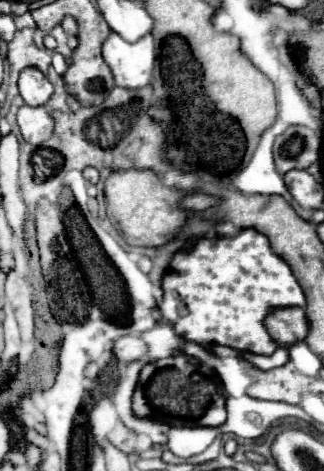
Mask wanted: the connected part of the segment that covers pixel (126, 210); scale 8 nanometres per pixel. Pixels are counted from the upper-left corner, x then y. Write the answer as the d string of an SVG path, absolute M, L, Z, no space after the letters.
M122 169L112 171L106 179L104 201L110 223L122 235L128 245L160 247L172 239L180 223L186 219L186 211L178 207L178 199L186 191L166 187L164 179L152 169Z

